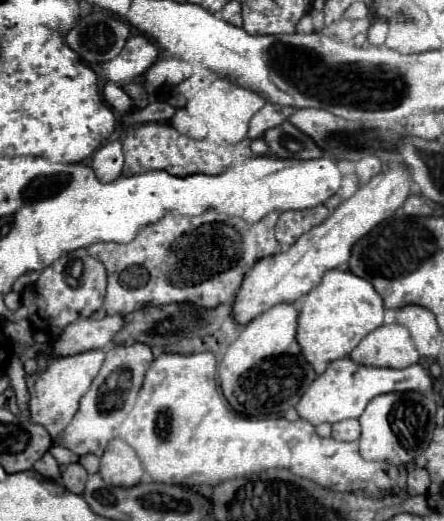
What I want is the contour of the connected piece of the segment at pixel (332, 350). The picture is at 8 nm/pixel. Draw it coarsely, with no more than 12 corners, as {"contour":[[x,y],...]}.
{"contour":[[327,270],[305,296],[297,342],[321,374],[383,324],[369,280]]}

